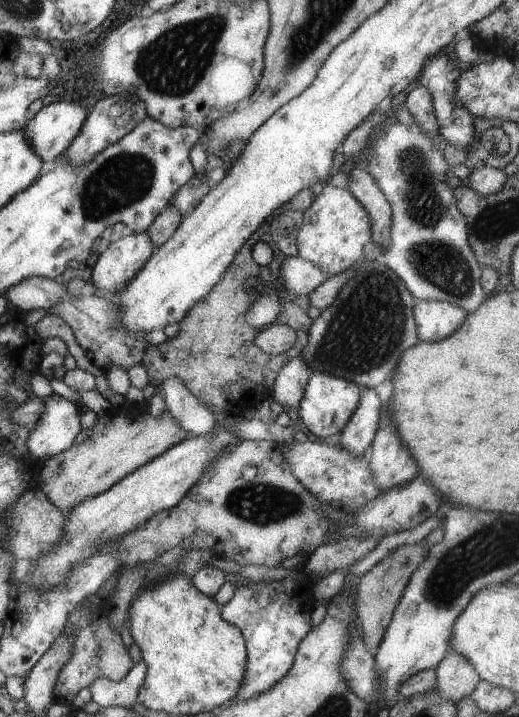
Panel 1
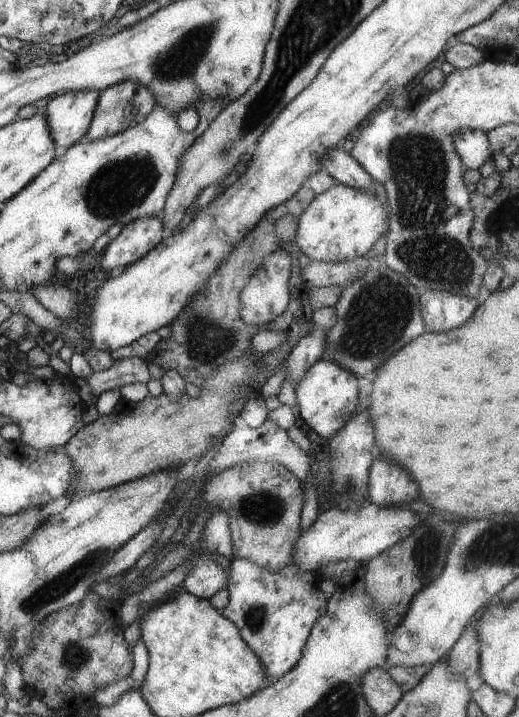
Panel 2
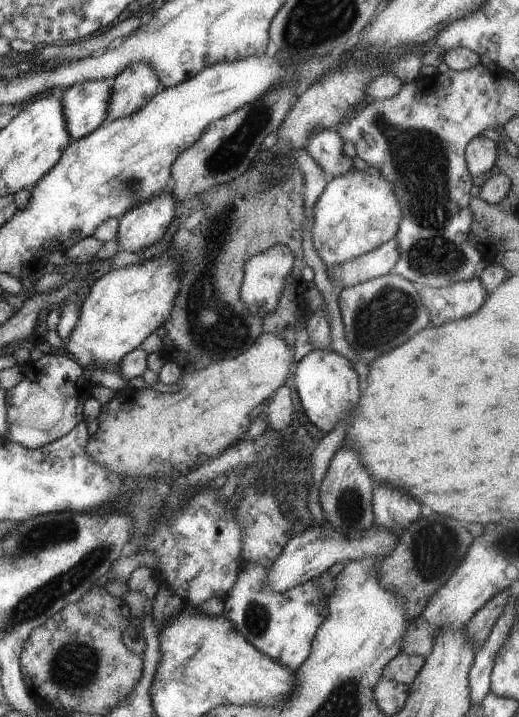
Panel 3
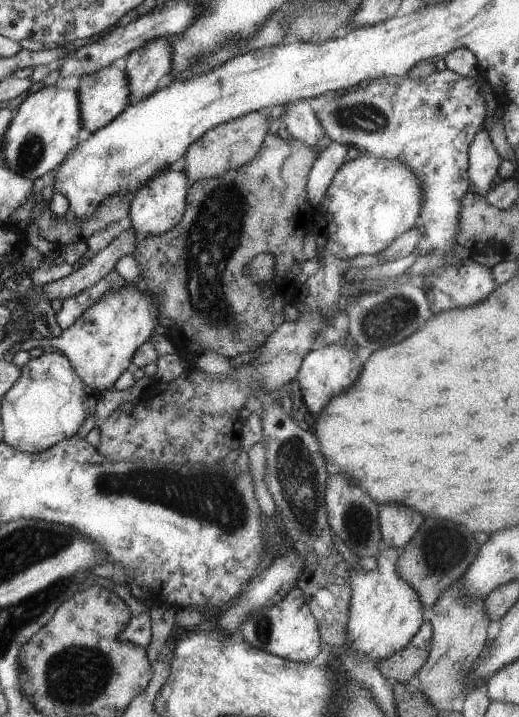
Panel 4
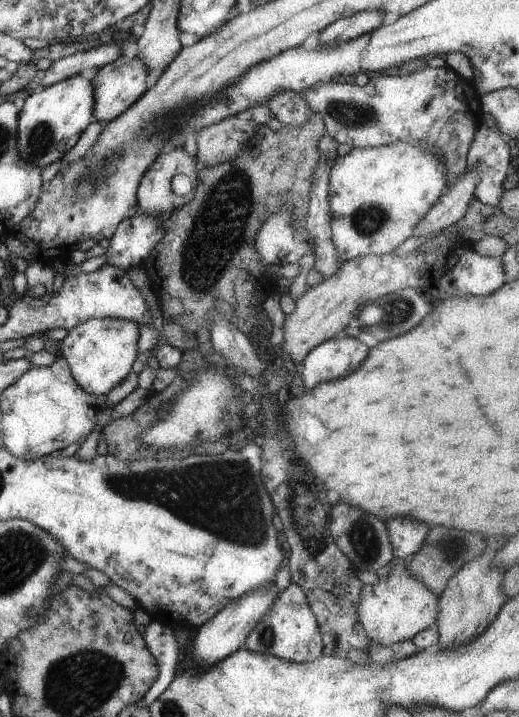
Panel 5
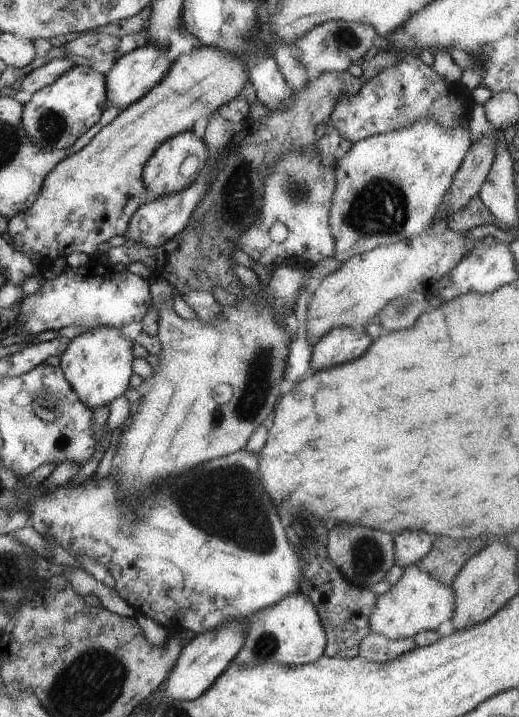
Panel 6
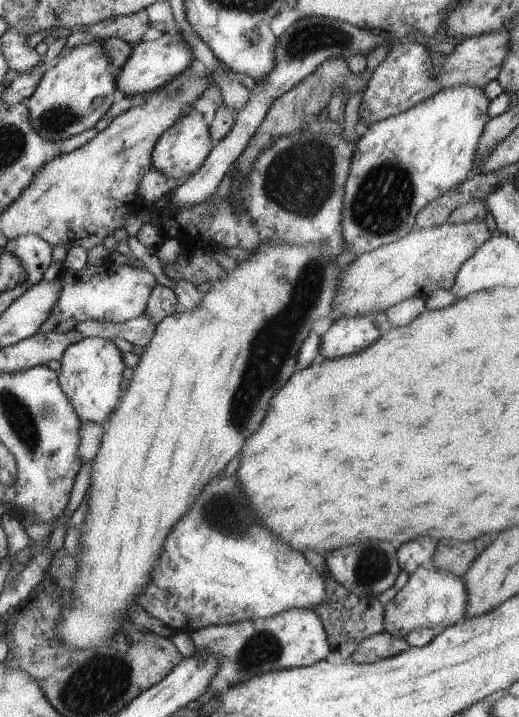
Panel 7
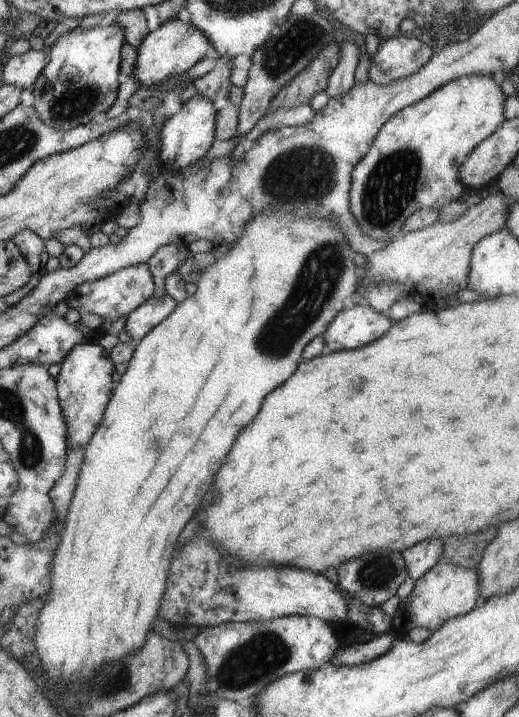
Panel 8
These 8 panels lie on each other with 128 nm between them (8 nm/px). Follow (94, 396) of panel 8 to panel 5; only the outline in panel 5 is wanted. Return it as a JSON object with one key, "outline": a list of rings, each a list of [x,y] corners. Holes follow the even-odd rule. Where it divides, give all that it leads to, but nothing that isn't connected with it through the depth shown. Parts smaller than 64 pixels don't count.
{"outline":[[[94,317],[78,323],[60,341],[62,357],[67,360],[74,380],[83,391],[106,397],[108,392],[130,374],[138,358],[137,342],[142,326],[118,317]]]}

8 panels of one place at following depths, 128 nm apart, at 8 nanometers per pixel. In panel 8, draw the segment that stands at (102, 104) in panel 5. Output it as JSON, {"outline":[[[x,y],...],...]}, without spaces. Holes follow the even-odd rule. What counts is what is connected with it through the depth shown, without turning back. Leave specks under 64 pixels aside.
{"outline":[[[176,18],[150,31],[143,43],[136,49],[137,59],[132,74],[141,87],[156,87],[174,76],[182,76],[198,61],[204,58],[211,42],[194,25],[187,25]]]}

